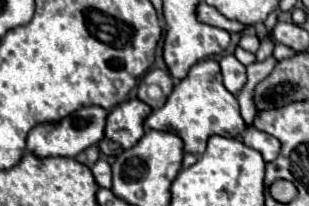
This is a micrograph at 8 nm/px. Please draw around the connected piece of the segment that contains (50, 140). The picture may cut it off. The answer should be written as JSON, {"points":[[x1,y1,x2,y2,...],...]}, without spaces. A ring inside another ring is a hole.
{"points":[[89,106,73,112,71,116,63,118,55,124,39,124,35,126,27,136,27,150,35,154,37,158,51,158,51,156,63,156,63,158,75,158,79,152,83,152,89,146,97,146,103,140,105,120,109,110,101,106]]}

